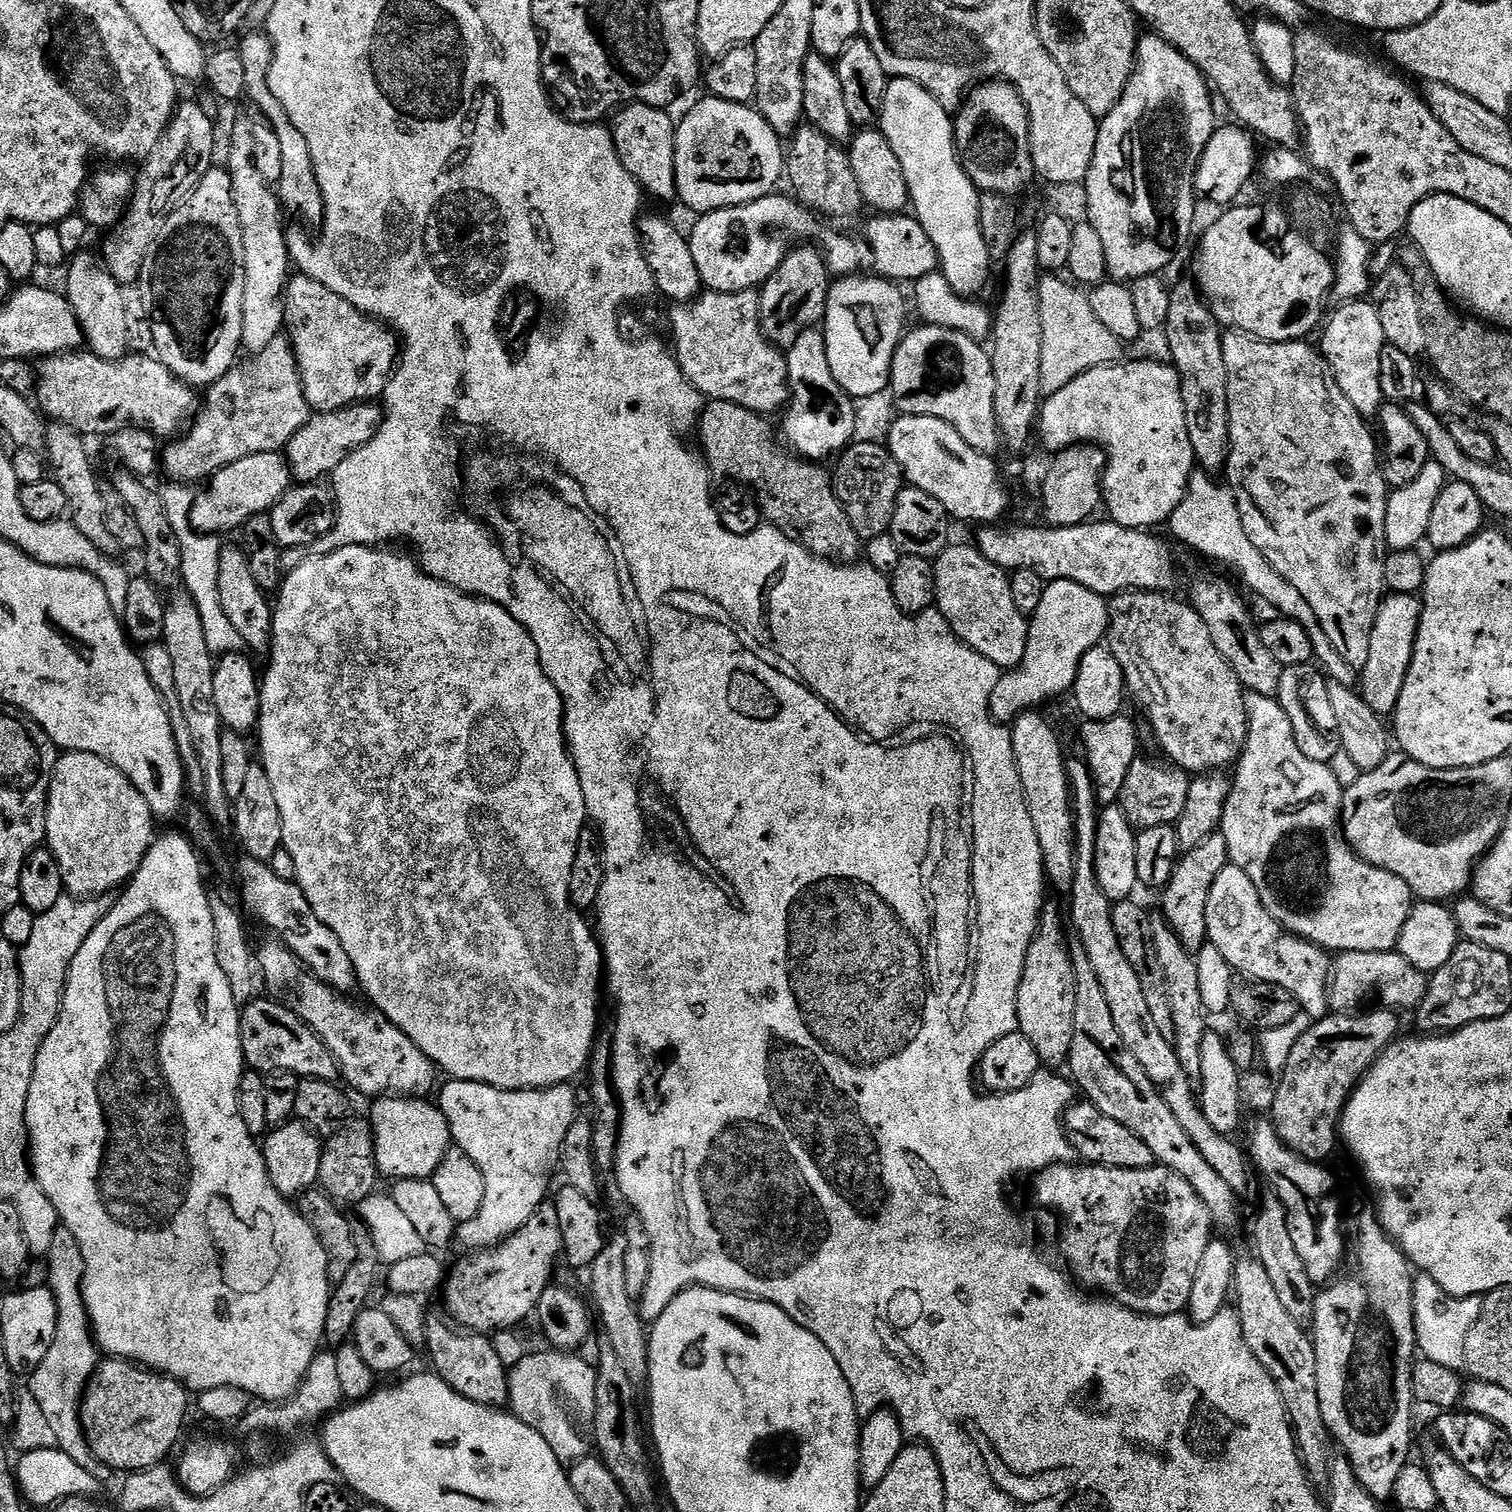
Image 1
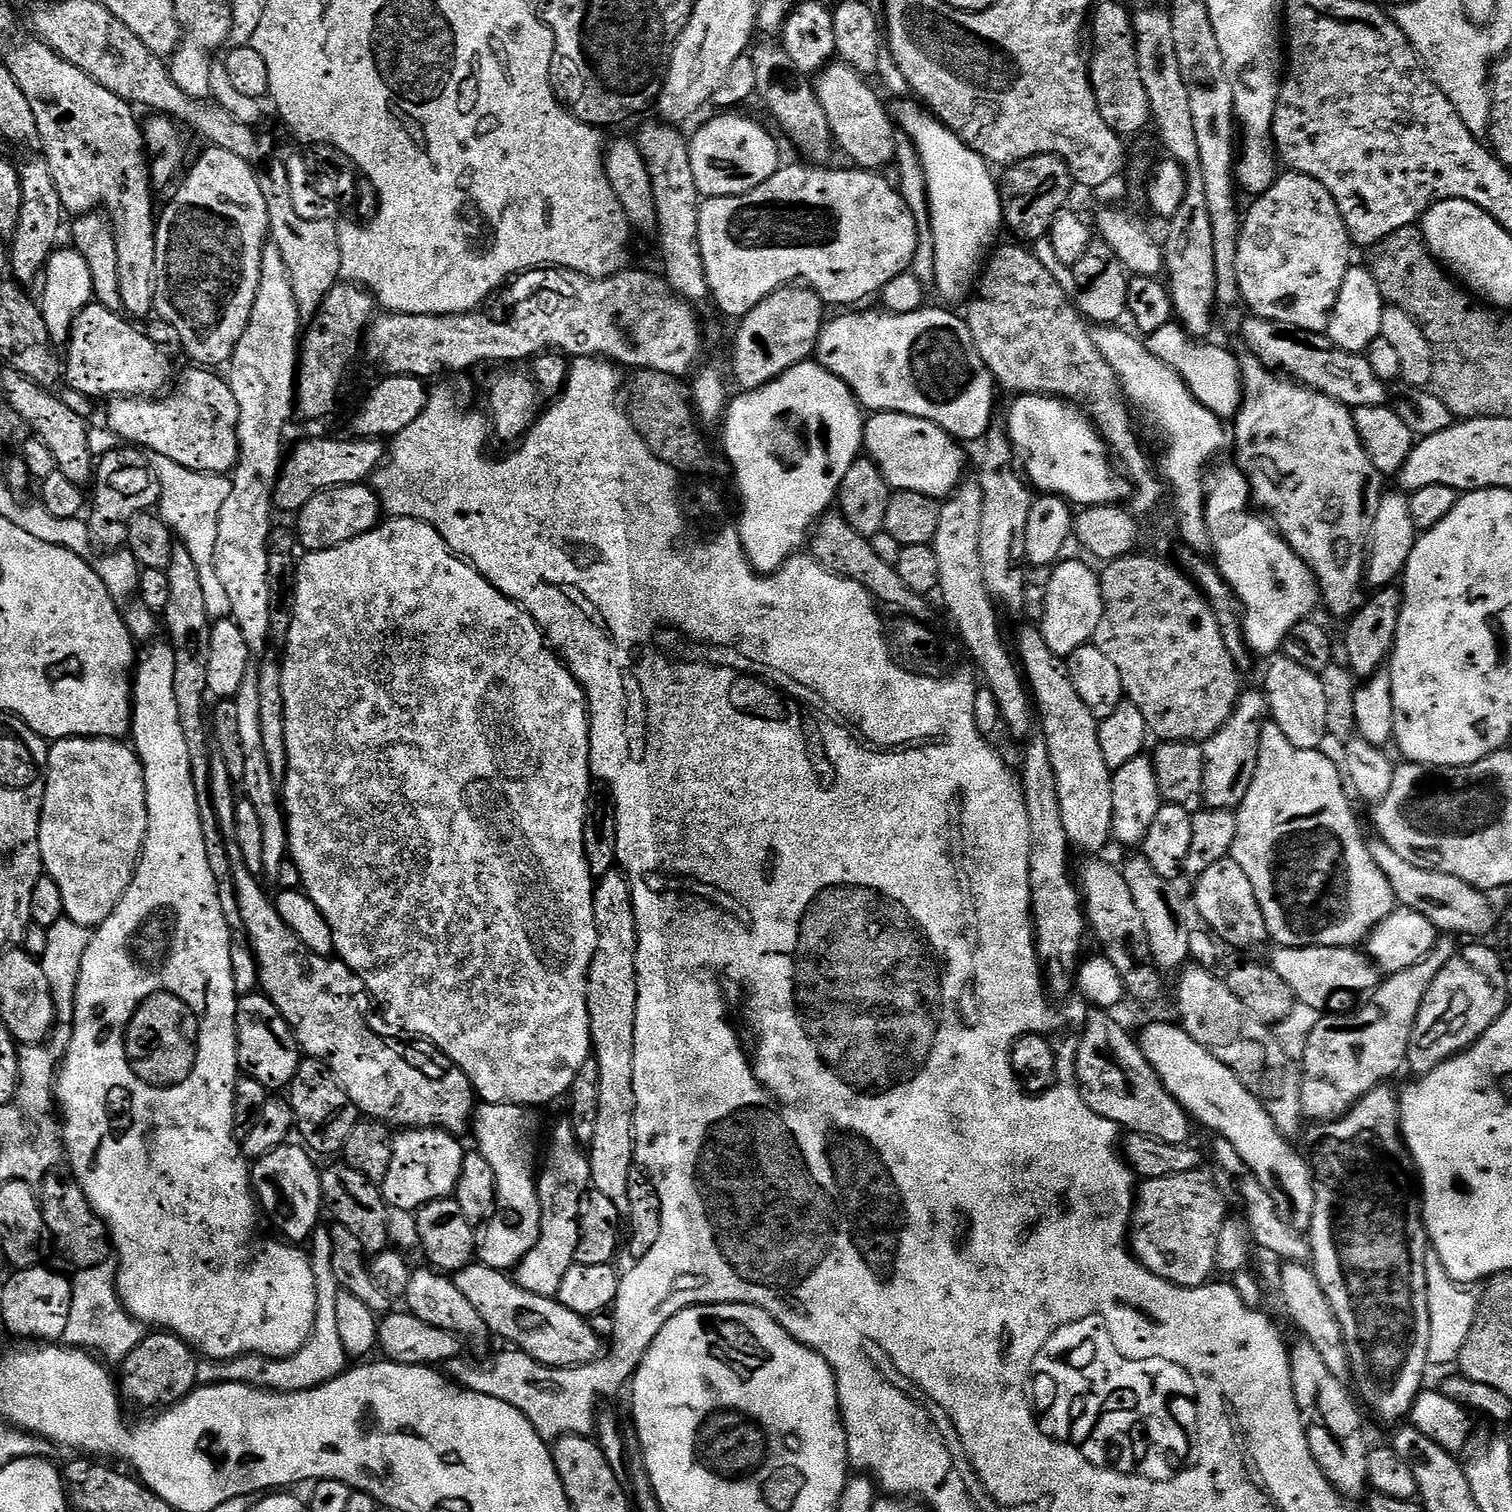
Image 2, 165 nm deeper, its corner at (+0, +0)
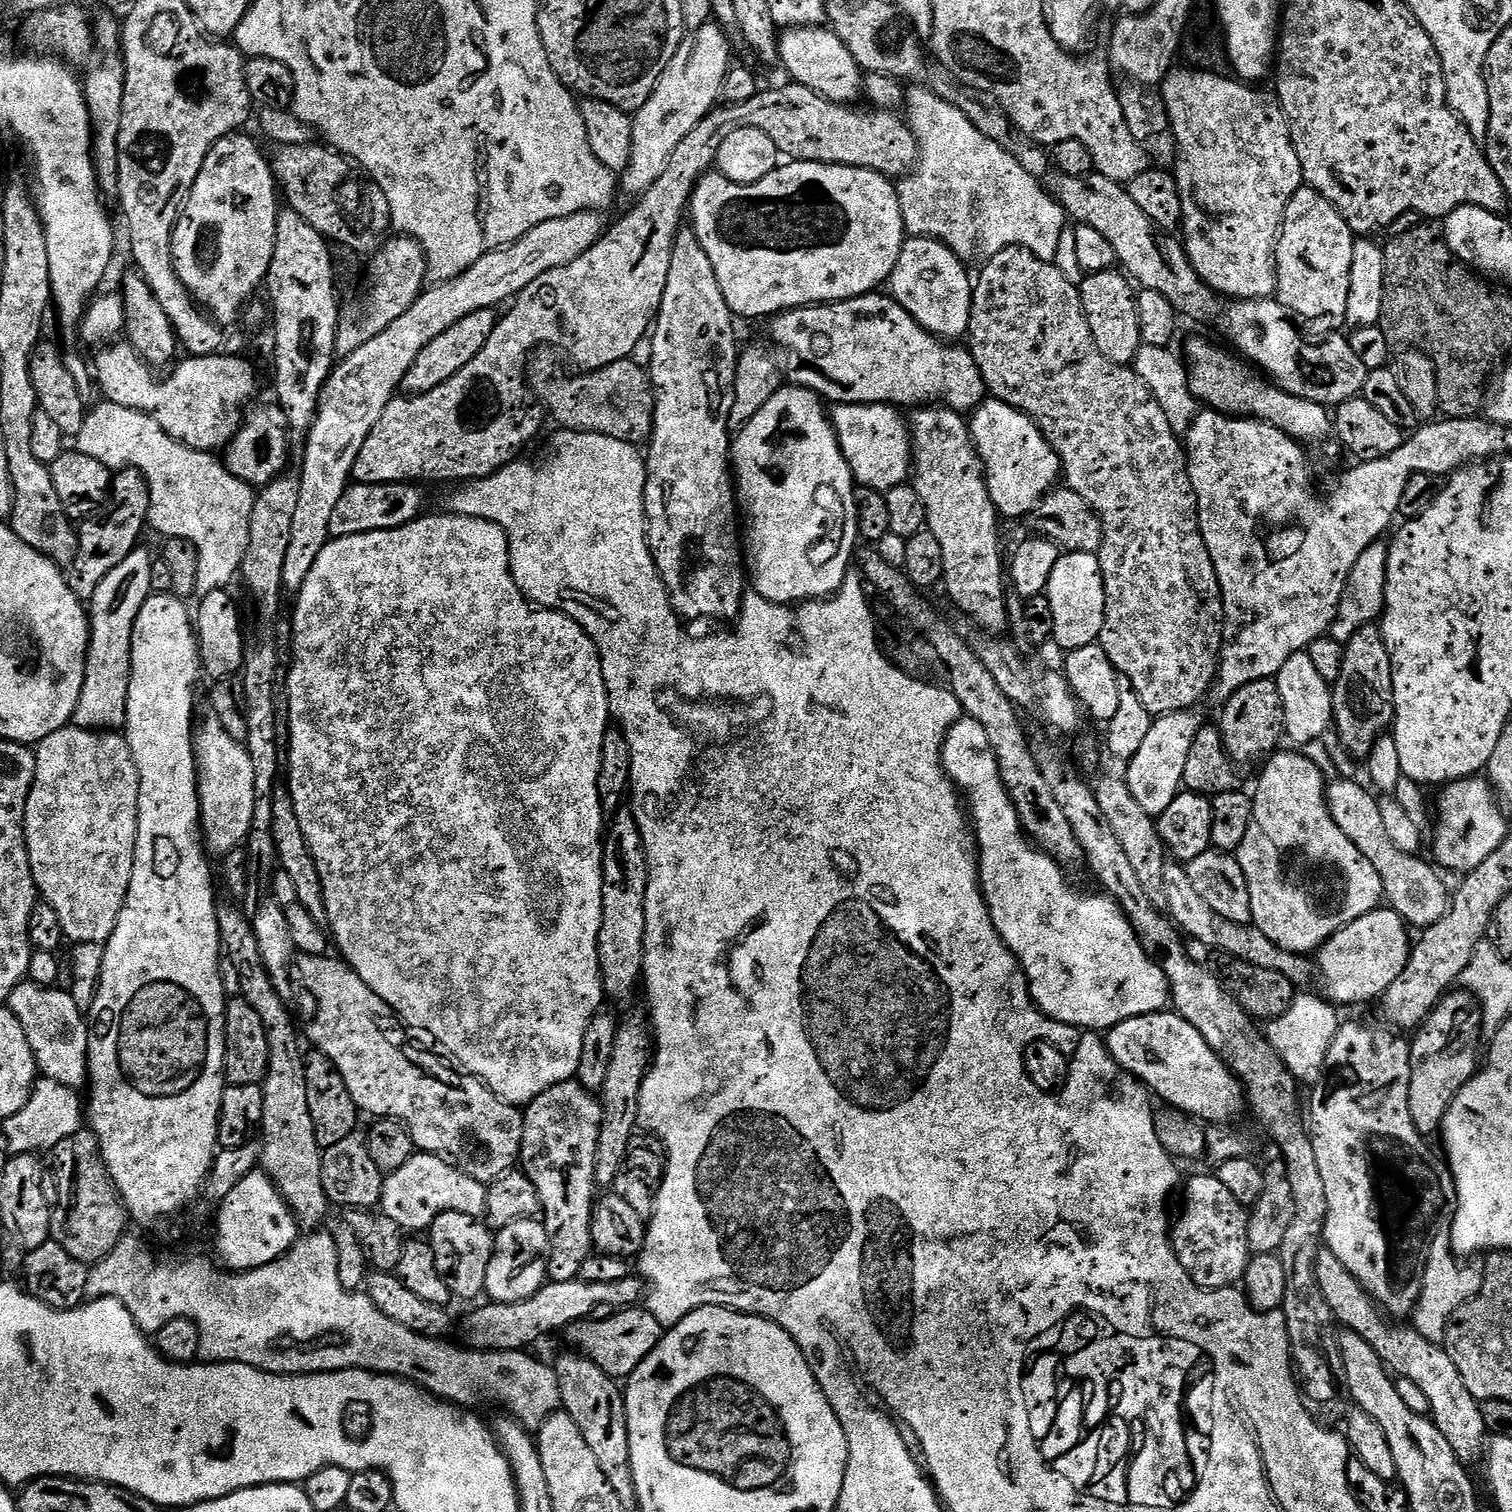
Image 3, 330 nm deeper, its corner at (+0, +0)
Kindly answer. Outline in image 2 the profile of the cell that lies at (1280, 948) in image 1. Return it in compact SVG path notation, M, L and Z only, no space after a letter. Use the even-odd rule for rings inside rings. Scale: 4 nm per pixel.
M1230 858L1214 862L1214 866L1200 875L1195 884L1196 912L1209 924L1205 925L1213 936L1223 943L1225 940L1232 948L1256 948L1263 940L1269 939L1254 886L1250 886L1250 878L1246 878L1246 873L1242 871L1242 866L1238 866L1238 862Z

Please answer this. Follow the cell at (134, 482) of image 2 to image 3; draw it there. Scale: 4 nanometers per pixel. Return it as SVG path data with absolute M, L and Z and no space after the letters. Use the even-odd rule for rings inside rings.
M121 468L113 477L112 495L102 509L83 521L78 528L78 554L70 565L72 575L68 585L80 600L91 601L102 578L110 574L119 562L124 561L129 552L141 543L140 524L148 524L148 507L154 503L152 489L137 468Z

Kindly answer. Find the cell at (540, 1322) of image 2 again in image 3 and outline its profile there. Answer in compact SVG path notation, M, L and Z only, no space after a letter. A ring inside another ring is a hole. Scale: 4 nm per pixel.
M637 1306L613 1311L612 1316L605 1320L581 1320L580 1323L568 1327L566 1336L573 1349L579 1350L587 1360L597 1364L608 1376L627 1378L651 1354L654 1346L658 1346L665 1331L665 1325L660 1324L643 1307Z

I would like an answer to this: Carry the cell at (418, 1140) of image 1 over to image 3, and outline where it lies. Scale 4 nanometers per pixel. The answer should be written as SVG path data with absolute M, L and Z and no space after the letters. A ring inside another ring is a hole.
M420 1152L411 1156L406 1166L398 1166L398 1170L385 1175L378 1208L381 1213L393 1219L402 1230L420 1234L432 1227L438 1214L457 1212L477 1218L483 1217L487 1197L488 1189L485 1185L479 1184L441 1156Z

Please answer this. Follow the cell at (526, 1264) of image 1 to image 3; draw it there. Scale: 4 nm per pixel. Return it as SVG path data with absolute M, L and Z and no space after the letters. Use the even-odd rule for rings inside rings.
M573 1078L558 1086L550 1086L550 1090L538 1094L538 1098L534 1098L523 1109L524 1125L518 1164L524 1175L530 1178L530 1182L534 1182L534 1190L538 1190L540 1195L542 1223L550 1237L547 1254L549 1281L570 1282L577 1279L582 1270L582 1262L586 1262L594 1252L592 1246L594 1195L592 1196L592 1191L597 1191L598 1188L594 1158L604 1109L601 1101L597 1097L595 1100L578 1081L579 1079Z

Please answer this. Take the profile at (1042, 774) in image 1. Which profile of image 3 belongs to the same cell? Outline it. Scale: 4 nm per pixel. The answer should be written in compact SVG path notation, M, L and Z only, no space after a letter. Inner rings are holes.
M920 406L915 409L916 412L911 417L907 417L906 423L908 431L912 437L912 471L910 473L910 483L915 488L918 498L922 498L922 506L926 510L926 518L924 519L927 531L934 534L934 538L938 538L938 542L942 546L942 562L944 563L944 579L943 587L948 587L948 596L981 628L982 631L988 632L984 634L1004 634L1009 631L1008 622L1008 596L1004 592L1004 584L1006 588L1006 560L1000 557L1000 528L996 525L998 521L998 513L994 502L990 498L990 490L988 484L984 481L984 464L980 460L980 455L976 449L976 443L972 441L972 430L969 421L965 419L959 412L955 412L953 408L945 408L943 406Z

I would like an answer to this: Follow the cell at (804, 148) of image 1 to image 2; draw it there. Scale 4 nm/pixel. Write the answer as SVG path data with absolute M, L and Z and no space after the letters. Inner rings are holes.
M757 43L750 52L754 68L758 70L756 96L768 103L769 114L776 119L777 126L792 139L793 146L805 156L805 161L816 166L827 165L831 161L828 159L832 156L834 141L830 122L826 122L826 110L822 110L818 102L813 81L796 69L779 43L764 43L768 44Z

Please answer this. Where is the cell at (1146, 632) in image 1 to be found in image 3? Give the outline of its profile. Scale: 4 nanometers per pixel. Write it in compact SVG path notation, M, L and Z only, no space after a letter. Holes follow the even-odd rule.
M1008 248L1001 253L989 256L983 261L982 266L984 269L981 270L980 277L978 275L975 277L972 289L972 309L966 344L974 362L978 362L978 370L984 379L984 387L995 399L1014 406L1019 412L1026 413L1040 427L1046 442L1050 442L1050 446L1058 454L1063 483L1070 490L1077 492L1100 518L1102 544L1098 557L1105 586L1105 620L1098 643L1106 650L1110 662L1136 693L1142 706L1146 706L1146 710L1151 712L1153 717L1164 716L1168 712L1187 712L1195 709L1196 703L1203 696L1207 697L1211 693L1212 685L1216 682L1216 670L1220 666L1222 647L1224 600L1220 596L1220 583L1214 564L1200 533L1200 519L1196 513L1196 491L1190 482L1185 445L1178 433L1170 426L1170 422L1166 422L1166 414L1162 414L1162 406L1158 406L1154 394L1150 394L1146 382L1138 378L1136 371L1123 364L1110 362L1110 358L1106 358L1098 350L1090 334L1088 319L1080 301L1079 287L1066 282L1065 275L1056 268L1054 263L1040 261L1026 249Z

